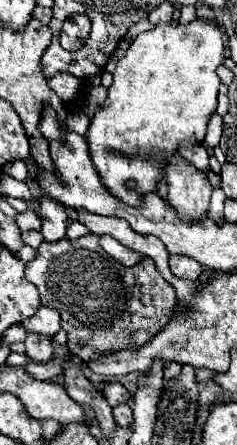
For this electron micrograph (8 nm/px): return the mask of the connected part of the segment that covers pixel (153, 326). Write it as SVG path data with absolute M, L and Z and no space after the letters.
M88 234L78 240L62 238L54 244L44 240L36 250L34 260L26 264L26 278L36 284L42 306L50 306L60 312L62 328L68 334L68 348L80 356L84 364L108 352L126 348L134 350L144 346L164 328L164 324L170 320L170 310L174 310L176 304L174 288L160 276L150 258L144 258L140 264L126 268L100 248L96 234Z

